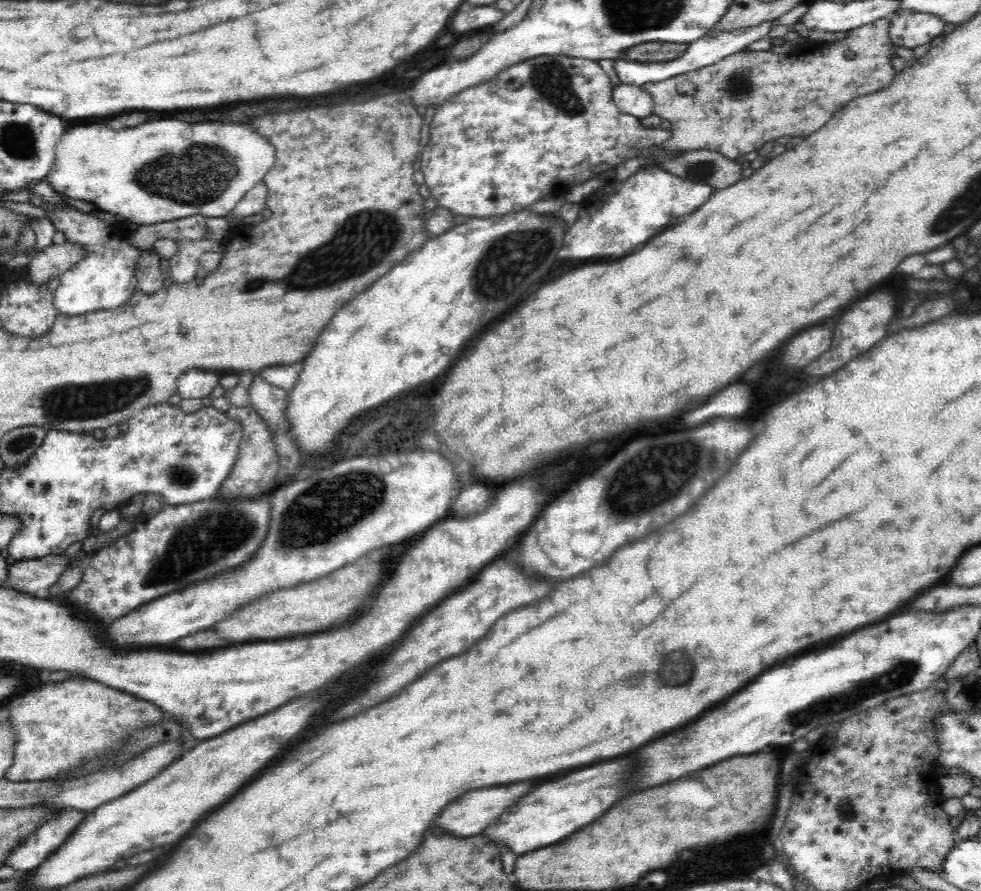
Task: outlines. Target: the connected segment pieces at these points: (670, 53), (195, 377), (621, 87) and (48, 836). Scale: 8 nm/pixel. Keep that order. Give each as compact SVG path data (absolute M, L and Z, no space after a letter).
M646 42L636 44L632 48L624 50L618 61L636 63L664 63L680 58L684 55L688 46L686 44L671 44L660 42Z
M190 370L178 377L177 394L182 400L196 400L196 398L200 398L206 402L206 397L214 390L218 380L218 375L214 371Z
M620 82L613 86L612 101L622 114L643 119L653 113L653 101L642 87Z
M63 809L60 814L52 814L52 816L60 816L60 818L52 818L48 820L42 828L36 830L34 838L28 838L26 842L22 842L18 846L18 850L8 858L8 864L16 870L32 870L34 866L38 866L43 858L46 858L50 851L56 850L63 840L74 830L74 827L87 815L87 813L78 812L76 810Z

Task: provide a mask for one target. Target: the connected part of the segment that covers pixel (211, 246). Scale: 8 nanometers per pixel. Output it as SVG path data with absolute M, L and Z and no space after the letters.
M218 239L178 240L178 243L181 251L169 260L173 284L188 284L196 280L197 260L202 253L224 252L224 243Z

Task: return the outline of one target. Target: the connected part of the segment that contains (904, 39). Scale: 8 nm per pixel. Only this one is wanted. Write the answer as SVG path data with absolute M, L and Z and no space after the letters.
M896 10L890 14L890 37L896 47L915 50L939 38L944 21L931 14L916 14Z

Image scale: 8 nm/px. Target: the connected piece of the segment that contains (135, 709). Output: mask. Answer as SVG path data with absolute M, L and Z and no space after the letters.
M70 677L58 684L34 688L30 688L32 692L24 696L22 706L13 706L10 712L12 729L16 735L14 764L5 774L10 782L52 779L56 773L66 773L70 766L82 762L82 758L106 754L114 746L120 746L128 738L128 734L138 728L136 724L148 726L150 722L160 721L156 720L162 712L160 708L154 708L140 700L130 700L130 694L110 690L93 680Z

